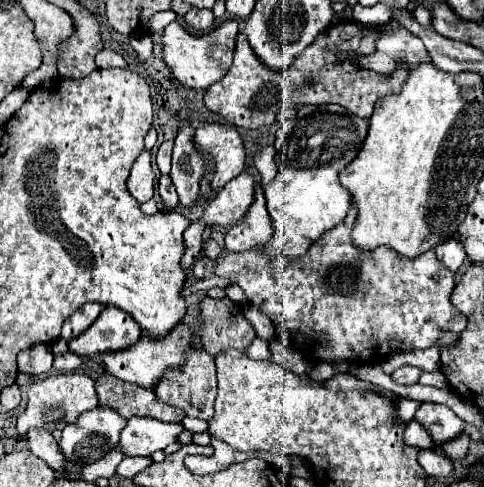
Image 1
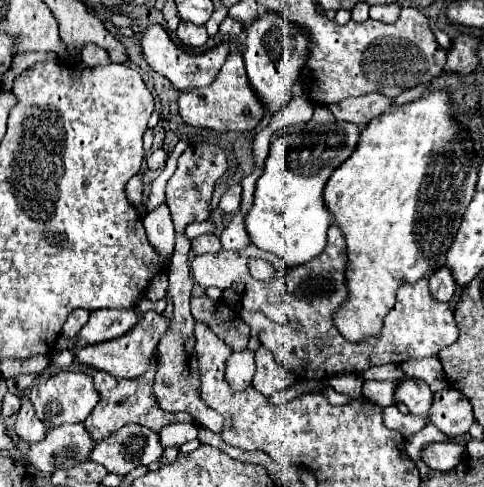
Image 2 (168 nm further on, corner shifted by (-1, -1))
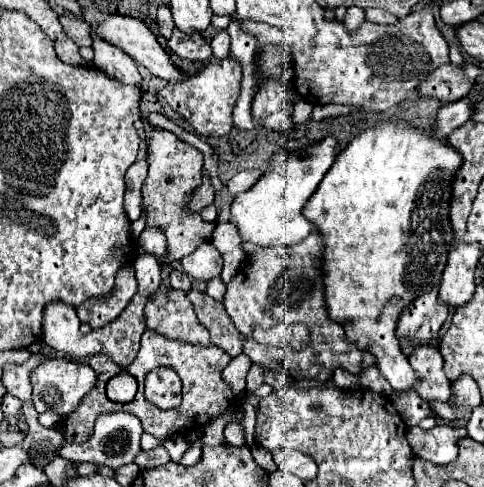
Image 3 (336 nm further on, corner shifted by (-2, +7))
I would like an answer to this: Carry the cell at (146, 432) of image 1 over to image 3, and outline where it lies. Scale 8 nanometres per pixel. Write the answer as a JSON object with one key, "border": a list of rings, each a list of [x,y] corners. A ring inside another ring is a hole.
{"border":[[[109,412],[97,418],[95,422],[95,432],[91,436],[91,440],[83,442],[83,444],[63,444],[61,448],[61,456],[69,458],[73,462],[93,462],[99,466],[109,466],[113,470],[135,462],[137,454],[141,454],[141,434],[143,434],[143,426],[141,420],[133,414],[125,414],[125,412]]]}

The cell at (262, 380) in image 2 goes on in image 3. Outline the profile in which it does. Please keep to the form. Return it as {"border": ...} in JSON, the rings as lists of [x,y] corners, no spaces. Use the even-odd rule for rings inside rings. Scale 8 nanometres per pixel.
{"border":[[[253,364],[247,374],[247,392],[255,392],[263,384],[265,384],[265,368],[261,368],[259,364]]]}

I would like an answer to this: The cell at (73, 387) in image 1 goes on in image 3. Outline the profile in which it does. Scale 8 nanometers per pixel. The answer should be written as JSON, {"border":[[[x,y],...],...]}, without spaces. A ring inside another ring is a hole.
{"border":[[[55,356],[51,360],[43,360],[33,372],[31,372],[31,384],[33,384],[33,406],[35,410],[41,412],[55,412],[61,418],[69,416],[79,402],[83,400],[85,394],[91,392],[91,388],[95,388],[97,376],[91,370],[89,364],[81,364],[69,358],[61,358]]]}

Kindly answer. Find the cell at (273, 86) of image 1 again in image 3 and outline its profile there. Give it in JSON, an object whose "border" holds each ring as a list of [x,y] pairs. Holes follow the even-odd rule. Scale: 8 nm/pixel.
{"border":[[[227,56],[223,60],[217,60],[215,64],[207,64],[195,76],[189,76],[175,84],[167,84],[161,94],[165,96],[169,106],[195,128],[197,134],[223,136],[229,134],[233,128],[233,108],[239,100],[241,80],[243,80],[243,72],[239,68],[239,62],[233,60],[233,56]]]}

